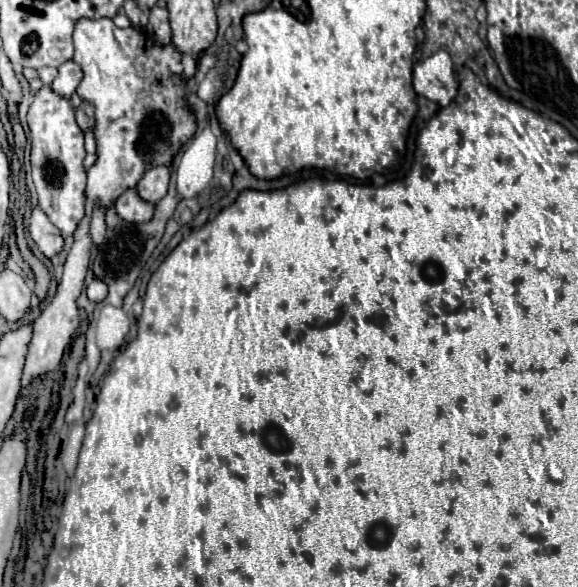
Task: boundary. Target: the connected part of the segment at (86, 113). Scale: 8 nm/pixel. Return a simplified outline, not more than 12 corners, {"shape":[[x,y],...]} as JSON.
{"shape":[[86,101],[75,116],[86,133],[94,124],[94,109]]}

